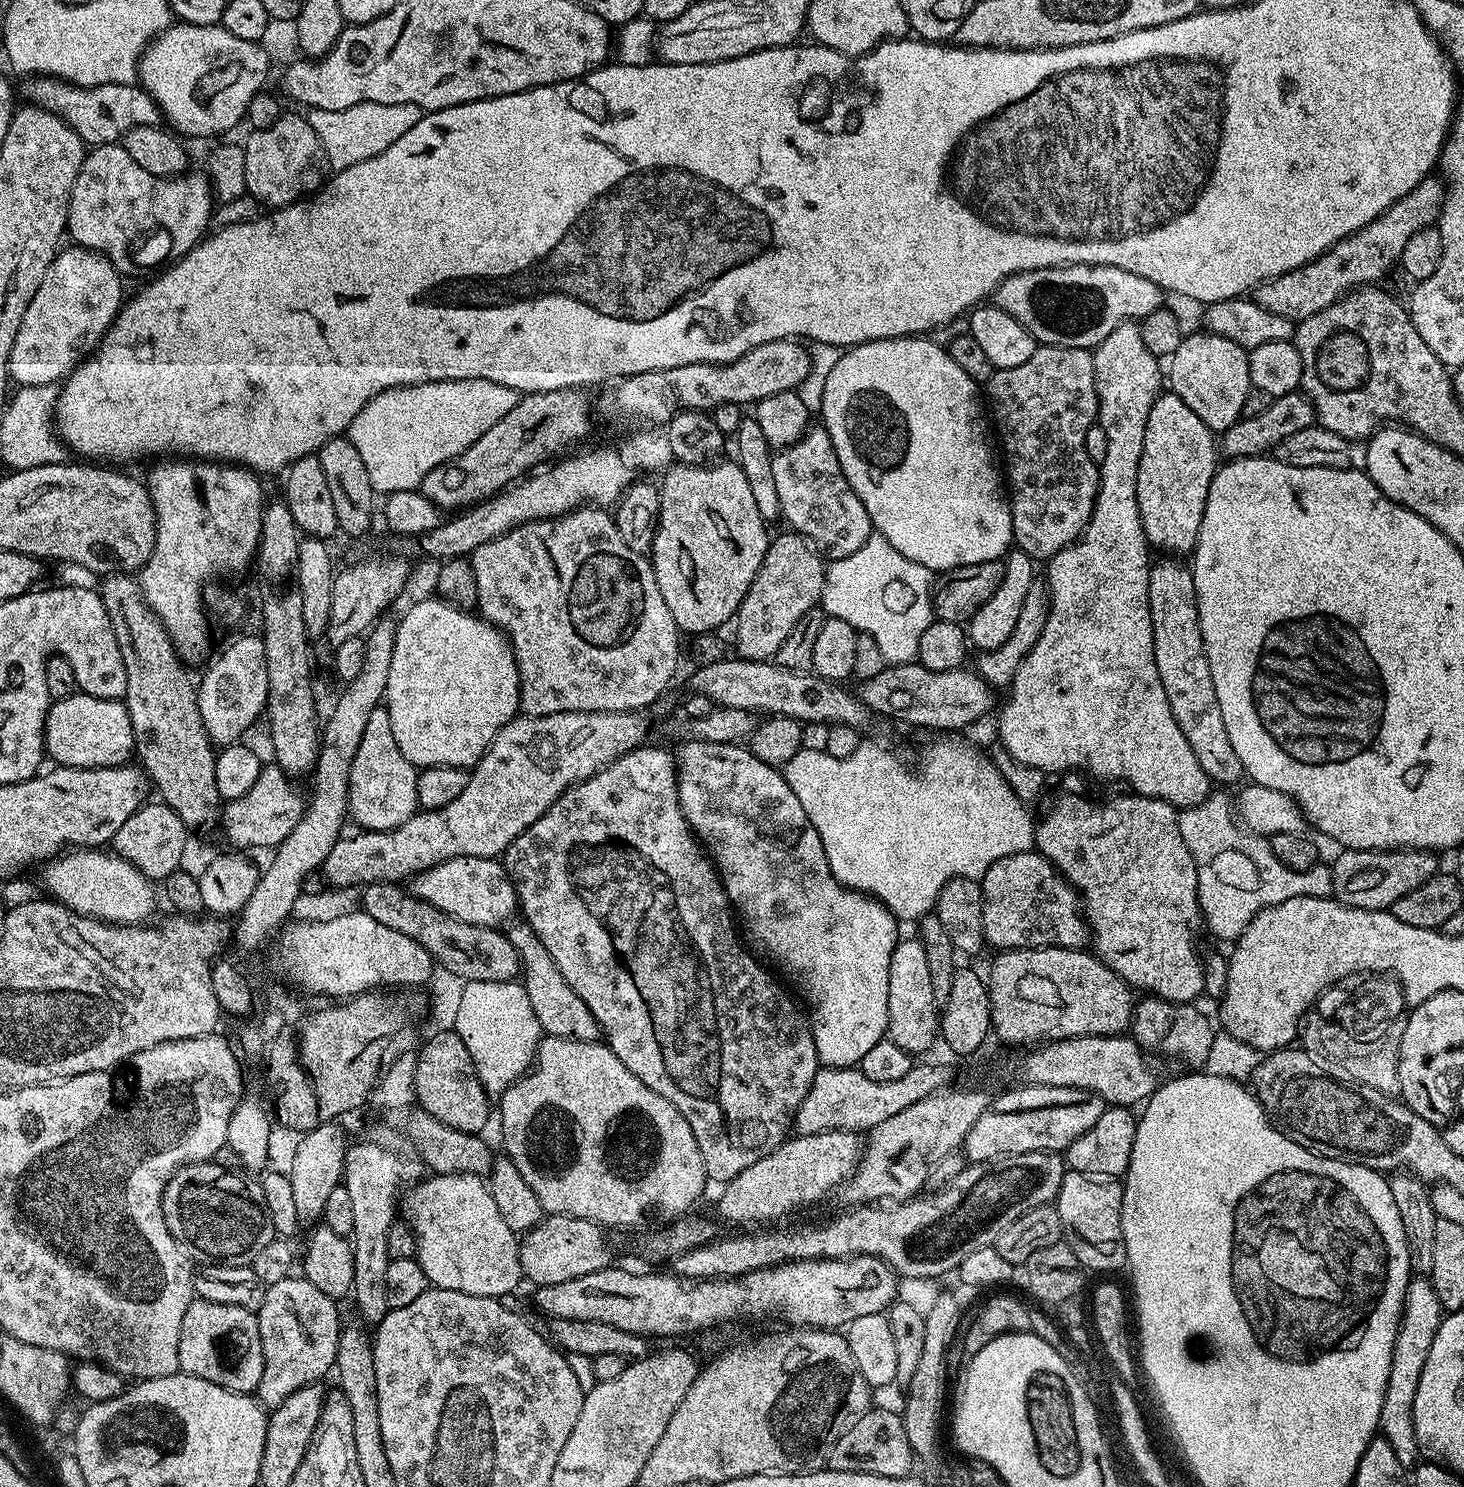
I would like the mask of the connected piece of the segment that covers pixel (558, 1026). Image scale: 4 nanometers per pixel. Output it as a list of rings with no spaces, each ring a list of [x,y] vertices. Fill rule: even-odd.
[[[521,922],[517,928],[509,927],[507,936],[514,946],[520,951],[520,960],[523,964],[522,983],[526,994],[530,998],[530,1004],[534,1006],[534,1014],[540,1022],[540,1027],[549,1036],[561,1036],[567,1040],[590,1040],[599,1041],[602,1036],[602,1029],[599,1021],[578,998],[578,994],[562,978],[562,974],[556,968],[554,958],[542,946],[542,942],[536,937],[536,931],[527,922]]]

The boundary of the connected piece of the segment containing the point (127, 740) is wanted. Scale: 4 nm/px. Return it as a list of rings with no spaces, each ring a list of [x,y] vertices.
[[[77,694],[75,696],[68,696],[64,700],[55,701],[55,703],[49,707],[48,723],[44,731],[44,743],[46,745],[47,755],[51,757],[51,759],[53,756],[53,758],[56,759],[56,762],[65,768],[119,768],[127,765],[128,763],[126,762],[128,759],[133,759],[136,751],[136,734],[134,732],[134,726],[130,720],[127,703],[125,703],[123,699],[111,700],[110,698],[98,698],[97,696]]]

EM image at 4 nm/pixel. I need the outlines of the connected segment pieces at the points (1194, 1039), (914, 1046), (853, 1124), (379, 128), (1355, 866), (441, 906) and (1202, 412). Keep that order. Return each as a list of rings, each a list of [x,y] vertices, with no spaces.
[[[1144,998],[1135,1005],[1130,1025],[1131,1039],[1149,1057],[1161,1056],[1173,1060],[1180,1070],[1200,1070],[1205,1067],[1214,1029],[1212,1024],[1192,1004],[1173,1004],[1171,1000]]]
[[[901,939],[890,958],[890,998],[888,999],[888,1030],[887,1039],[893,1040],[902,1050],[909,1054],[924,1052],[932,1043],[937,1043],[940,1026],[938,1002],[934,998],[934,982],[930,982],[930,970],[926,963],[926,950],[920,945],[919,939]]]
[[[825,1068],[819,1069],[796,1113],[797,1123],[806,1122],[806,1134],[825,1131],[866,1132],[875,1125],[892,1117],[892,1082],[873,1082],[861,1074],[858,1068]]]
[[[362,102],[342,110],[313,108],[307,113],[307,118],[326,150],[329,165],[336,172],[341,172],[358,162],[366,162],[366,158],[382,154],[386,146],[394,146],[406,130],[414,130],[414,126],[418,126],[421,115],[422,110],[416,104]]]
[[[1344,850],[1336,861],[1331,861],[1332,896],[1340,904],[1345,904],[1367,912],[1390,910],[1398,898],[1418,890],[1422,882],[1437,875],[1437,857],[1430,852],[1397,850],[1394,852],[1366,852],[1364,850]]]
[[[459,856],[430,871],[417,875],[414,880],[415,895],[432,903],[438,910],[452,915],[462,922],[474,923],[476,926],[499,929],[507,925],[515,912],[518,912],[518,891],[509,869],[500,865],[501,861],[487,856]]]
[[[1201,330],[1197,336],[1185,335],[1182,346],[1170,358],[1172,369],[1167,369],[1166,380],[1170,383],[1170,390],[1214,434],[1223,434],[1230,426],[1234,426],[1242,417],[1242,402],[1246,402],[1246,394],[1253,388],[1250,382],[1250,366],[1248,352],[1238,346],[1230,338],[1214,336],[1206,330]]]

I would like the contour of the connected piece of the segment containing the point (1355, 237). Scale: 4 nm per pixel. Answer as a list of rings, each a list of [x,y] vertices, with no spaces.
[[[1426,178],[1414,186],[1401,200],[1396,200],[1370,223],[1351,232],[1346,238],[1332,244],[1320,256],[1290,269],[1256,285],[1251,289],[1251,299],[1255,300],[1262,310],[1270,310],[1270,314],[1282,314],[1282,318],[1299,322],[1326,310],[1333,302],[1355,286],[1372,286],[1399,261],[1406,250],[1406,242],[1418,230],[1435,223],[1444,205],[1445,185],[1439,179]]]

